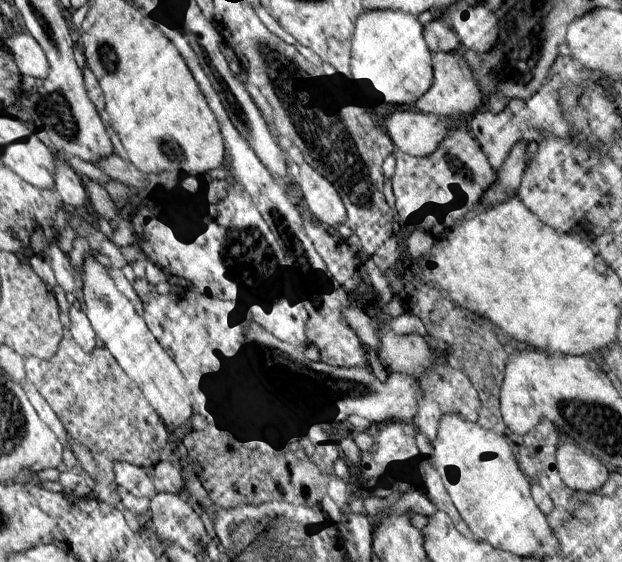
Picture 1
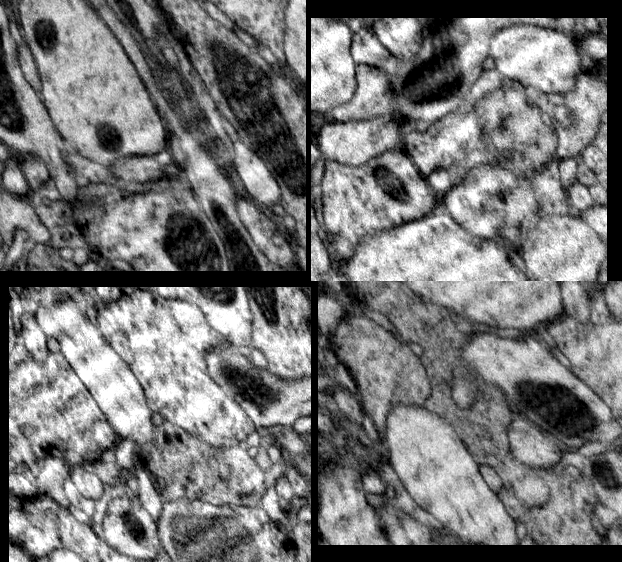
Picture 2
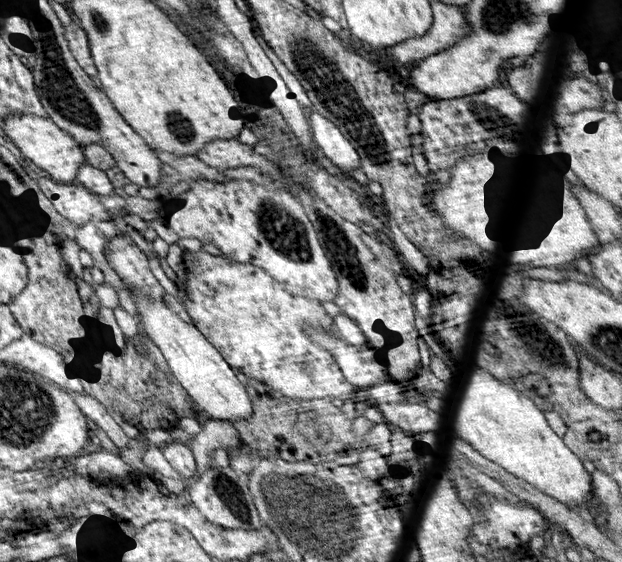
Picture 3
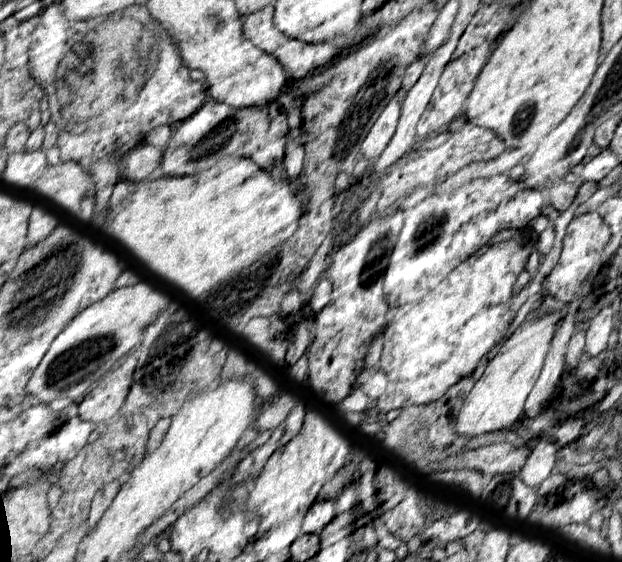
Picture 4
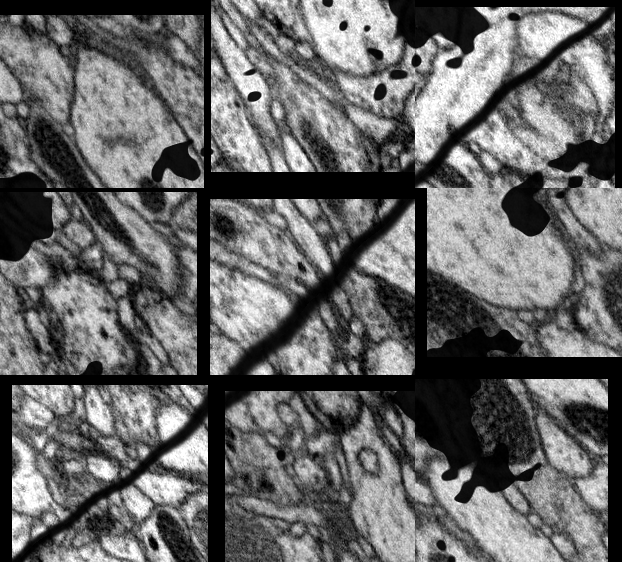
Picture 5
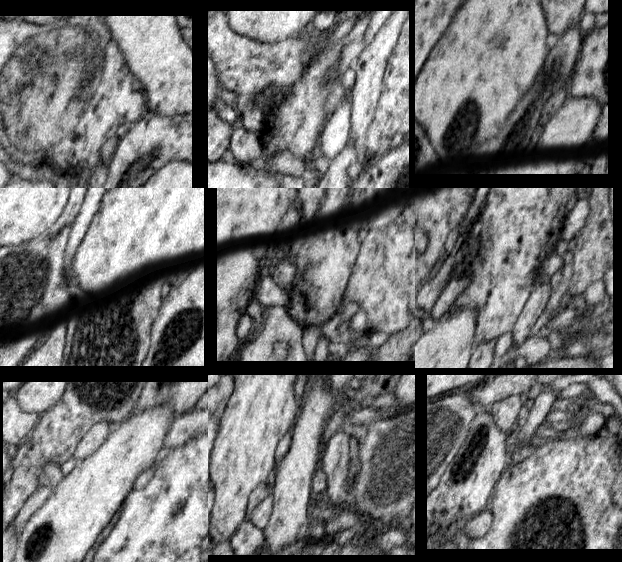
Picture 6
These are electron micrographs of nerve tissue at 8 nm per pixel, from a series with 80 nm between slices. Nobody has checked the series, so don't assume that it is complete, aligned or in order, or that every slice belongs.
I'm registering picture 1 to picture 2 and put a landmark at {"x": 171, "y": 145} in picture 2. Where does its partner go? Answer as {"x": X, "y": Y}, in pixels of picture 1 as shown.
{"x": 230, "y": 159}

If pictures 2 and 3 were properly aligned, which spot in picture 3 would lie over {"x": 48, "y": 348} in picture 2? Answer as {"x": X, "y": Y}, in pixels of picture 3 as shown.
{"x": 122, "y": 324}

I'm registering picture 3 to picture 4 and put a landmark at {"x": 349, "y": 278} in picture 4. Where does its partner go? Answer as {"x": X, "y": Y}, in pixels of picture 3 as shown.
{"x": 372, "y": 270}

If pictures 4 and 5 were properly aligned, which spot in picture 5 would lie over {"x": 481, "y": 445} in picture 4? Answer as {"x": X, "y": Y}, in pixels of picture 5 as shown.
{"x": 192, "y": 478}

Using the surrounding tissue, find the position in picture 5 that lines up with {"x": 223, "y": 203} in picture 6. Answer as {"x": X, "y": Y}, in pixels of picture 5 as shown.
{"x": 403, "y": 250}

